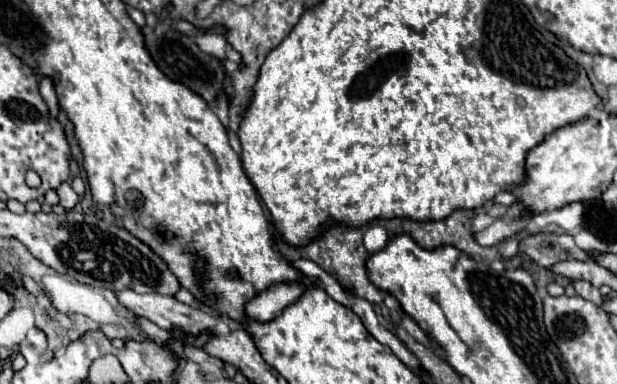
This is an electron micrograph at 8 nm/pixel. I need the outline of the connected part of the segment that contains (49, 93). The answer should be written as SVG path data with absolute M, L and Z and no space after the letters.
M43 77L39 79L39 91L41 91L41 97L45 99L45 103L49 105L49 111L53 117L57 117L57 95L55 95L55 85L53 85L53 79L51 77Z

